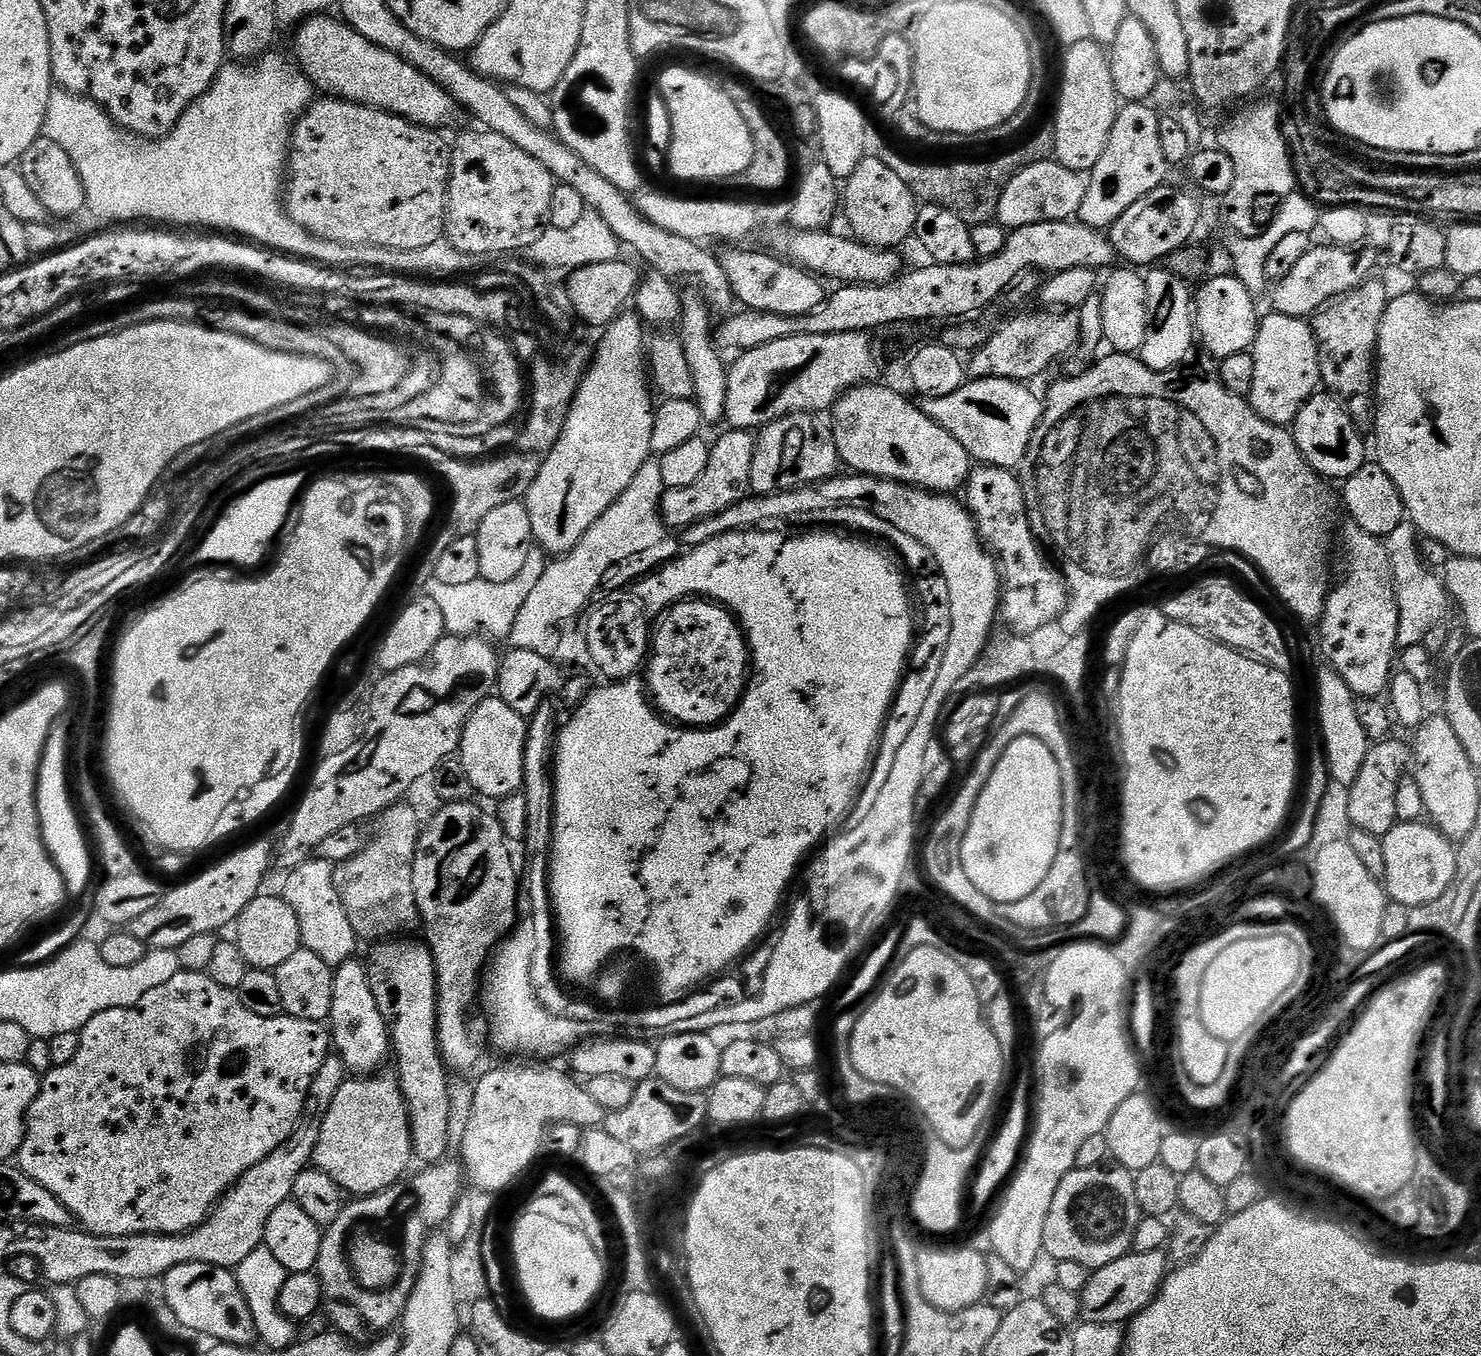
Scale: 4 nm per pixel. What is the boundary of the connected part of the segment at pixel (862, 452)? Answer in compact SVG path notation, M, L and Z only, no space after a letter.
M865 382L851 388L831 409L832 433L841 465L862 476L913 484L928 492L952 494L963 489L970 471L970 457L962 442L942 430L919 403L911 404L902 393L876 383Z

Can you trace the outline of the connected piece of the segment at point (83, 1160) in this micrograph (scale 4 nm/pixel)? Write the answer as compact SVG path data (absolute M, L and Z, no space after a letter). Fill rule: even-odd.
M181 970L170 978L170 982L158 986L158 990L150 990L150 994L146 994L146 998L142 998L142 1002L133 1008L102 1010L94 1014L94 1018L90 1018L79 1033L80 1045L78 1054L74 1054L74 1062L66 1062L66 1066L52 1067L43 1073L40 1093L28 1111L18 1166L34 1178L38 1186L46 1186L46 1190L50 1190L50 1194L54 1194L54 1198L70 1210L75 1223L83 1231L96 1236L178 1236L204 1223L220 1197L236 1185L238 1178L242 1178L250 1166L258 1166L258 1162L278 1150L278 1146L282 1146L296 1131L306 1112L310 1082L314 1082L318 1070L322 1070L324 1061L330 1055L330 1032L323 1023L306 1022L293 1016L261 1018L242 1006L235 990L218 986L218 982L214 982L207 972Z

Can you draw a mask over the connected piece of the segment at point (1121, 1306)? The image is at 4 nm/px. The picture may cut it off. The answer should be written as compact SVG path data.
M1150 1250L1150 1254L1131 1251L1118 1258L1118 1262L1110 1262L1095 1269L1083 1292L1079 1293L1081 1317L1090 1323L1127 1325L1146 1306L1152 1304L1169 1271L1169 1257L1158 1250Z

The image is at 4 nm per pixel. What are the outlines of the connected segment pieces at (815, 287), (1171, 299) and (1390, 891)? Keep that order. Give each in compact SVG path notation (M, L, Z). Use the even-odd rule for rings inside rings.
M728 246L725 252L719 253L722 270L726 270L726 278L730 278L730 286L734 290L737 301L745 309L754 312L773 312L783 316L808 316L815 311L826 299L826 288L813 273L781 258L779 255L768 252L751 252L748 246Z
M1156 266L1144 276L1148 291L1148 333L1138 359L1150 370L1171 372L1183 365L1194 344L1194 292L1167 267Z
M1397 822L1382 839L1386 854L1386 874L1382 883L1391 903L1404 904L1414 910L1446 894L1456 873L1457 849L1440 829L1428 822Z

